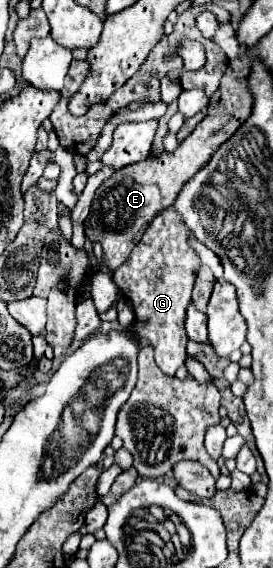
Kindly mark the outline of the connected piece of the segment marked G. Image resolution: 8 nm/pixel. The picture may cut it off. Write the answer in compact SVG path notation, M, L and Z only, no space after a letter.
M175 206L165 208L155 216L155 220L145 230L141 242L133 248L131 256L113 272L113 282L123 286L125 296L131 300L131 306L137 314L135 334L139 338L147 338L155 350L157 366L173 376L179 366L187 360L187 336L185 336L185 312L191 304L191 292L201 268L197 252L189 244L189 228L183 224L181 214Z

